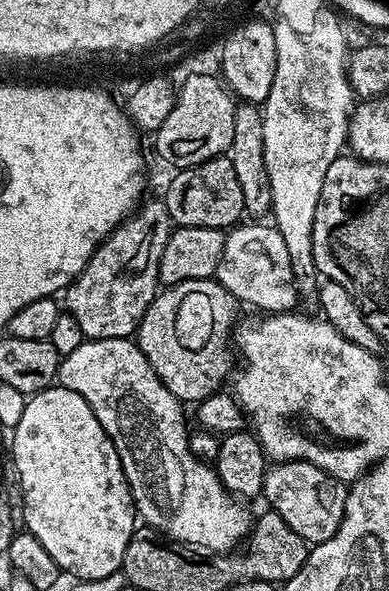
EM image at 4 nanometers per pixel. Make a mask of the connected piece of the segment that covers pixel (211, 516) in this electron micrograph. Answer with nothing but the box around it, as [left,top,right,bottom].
[57,337,251,554]

